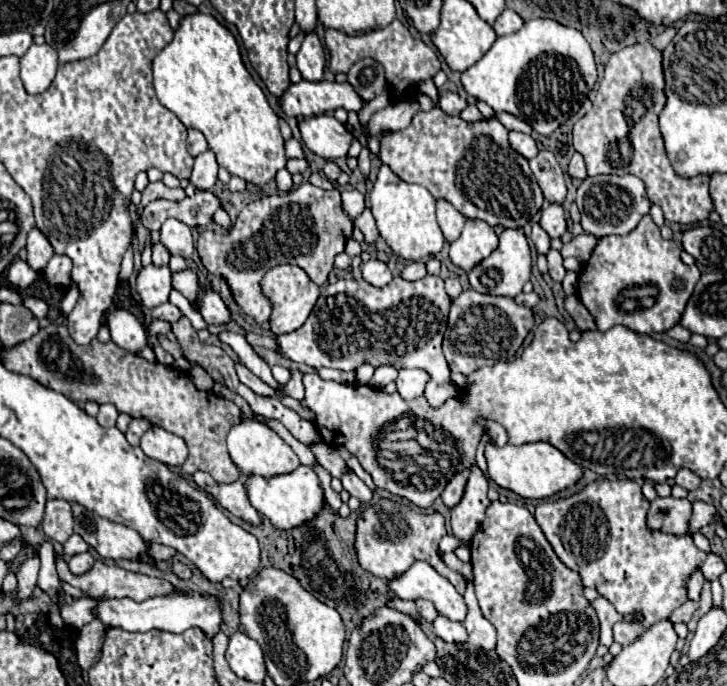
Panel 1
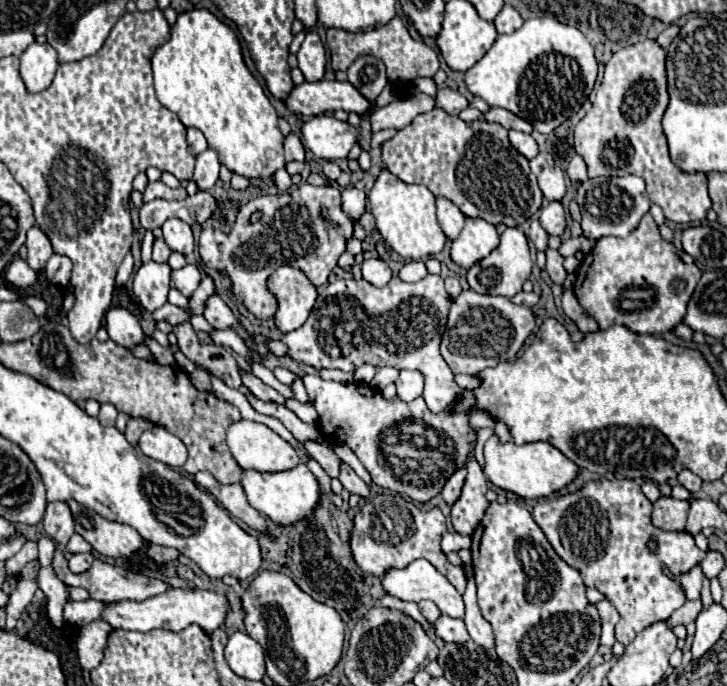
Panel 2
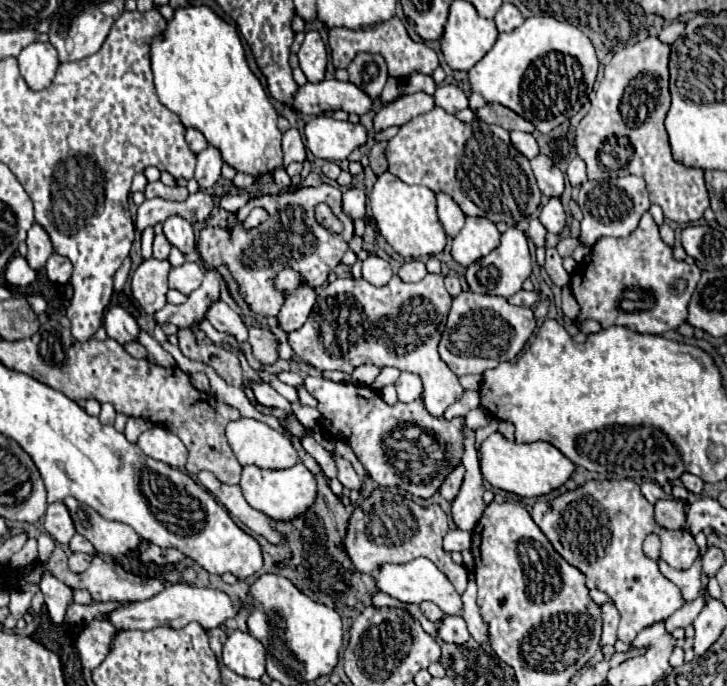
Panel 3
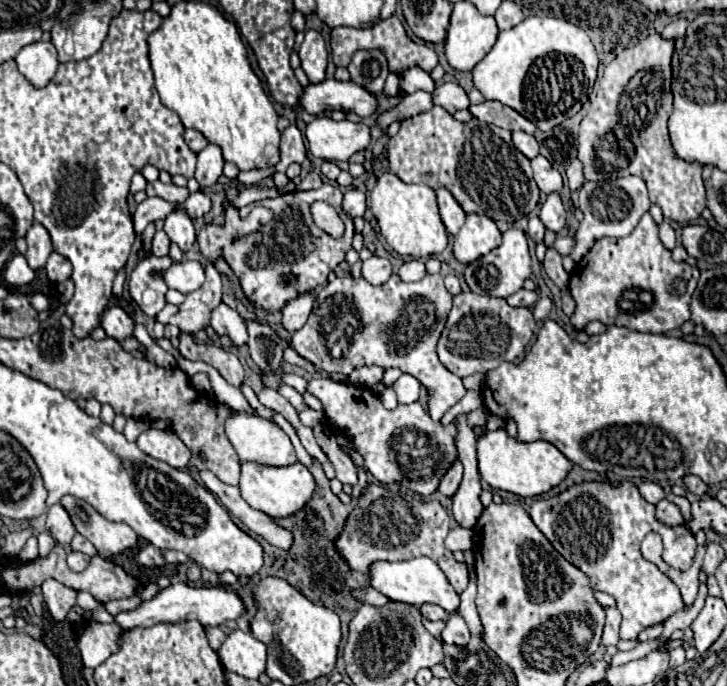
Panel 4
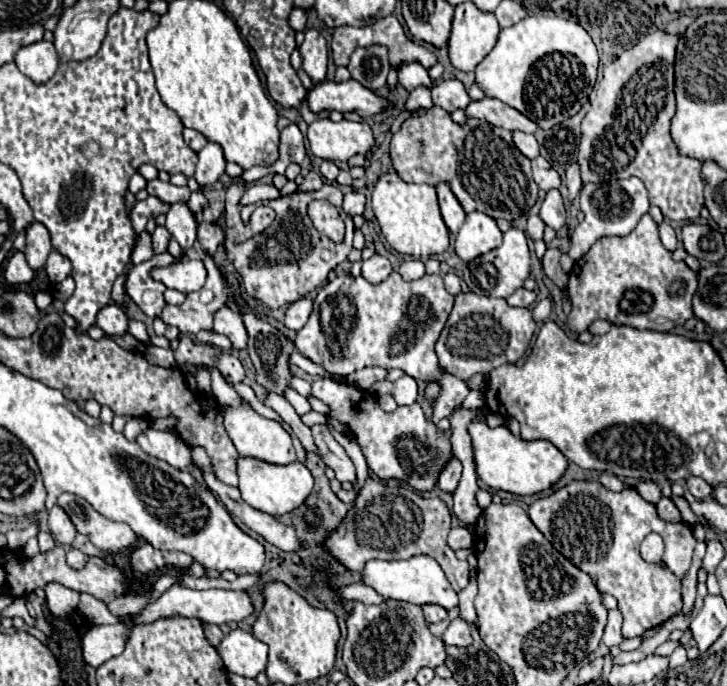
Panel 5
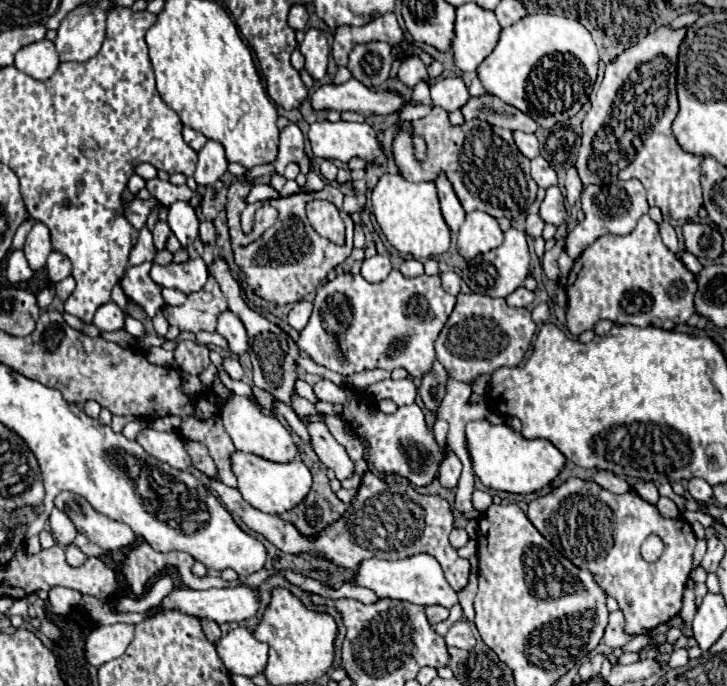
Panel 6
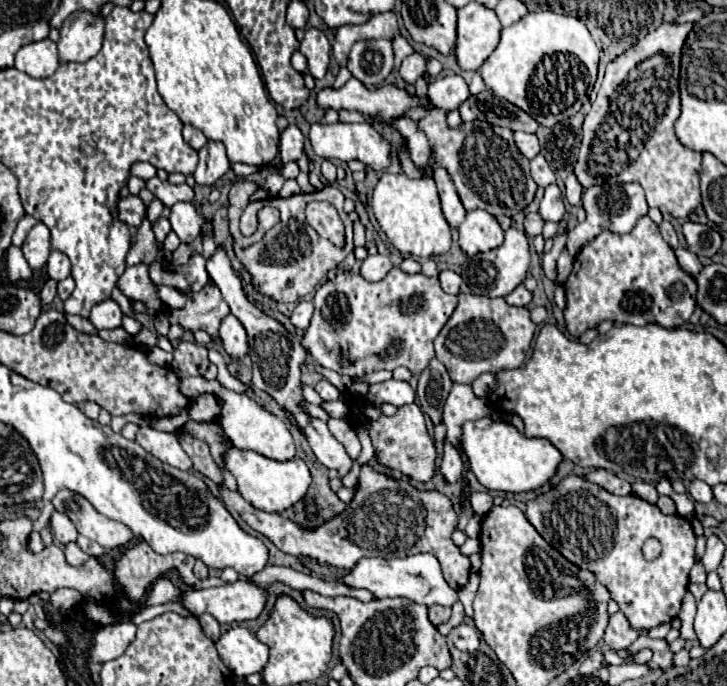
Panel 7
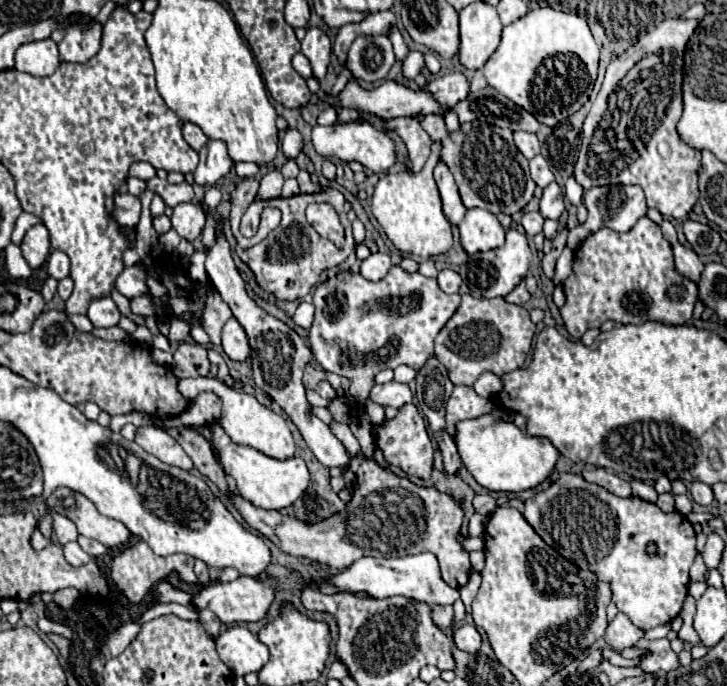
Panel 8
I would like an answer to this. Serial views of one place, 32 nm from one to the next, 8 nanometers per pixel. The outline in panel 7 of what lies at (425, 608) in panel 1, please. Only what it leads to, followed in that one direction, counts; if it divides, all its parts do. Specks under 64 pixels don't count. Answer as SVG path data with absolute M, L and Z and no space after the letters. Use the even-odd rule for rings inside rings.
M430 606L430 620L434 626L446 624L450 620L452 608L444 608L444 606Z

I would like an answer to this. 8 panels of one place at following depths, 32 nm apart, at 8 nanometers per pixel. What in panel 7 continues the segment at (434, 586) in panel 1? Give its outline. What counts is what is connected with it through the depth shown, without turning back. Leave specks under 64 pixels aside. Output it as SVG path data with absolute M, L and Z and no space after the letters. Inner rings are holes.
M414 554L406 558L362 558L356 562L348 574L338 578L340 584L346 584L350 588L364 588L372 592L376 598L388 598L388 596L402 596L408 598L416 604L442 604L442 606L452 606L458 600L458 592L452 590L446 580L442 578L442 570L438 560L432 554Z

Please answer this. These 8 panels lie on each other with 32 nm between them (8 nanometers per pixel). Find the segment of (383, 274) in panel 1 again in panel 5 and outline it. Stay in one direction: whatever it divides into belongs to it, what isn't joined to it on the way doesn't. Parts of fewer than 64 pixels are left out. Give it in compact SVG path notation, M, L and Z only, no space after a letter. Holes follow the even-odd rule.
M374 254L372 258L364 260L362 262L362 276L370 282L370 284L380 284L382 280L386 280L392 272L392 266L390 266L390 260L384 258L384 256L378 256Z

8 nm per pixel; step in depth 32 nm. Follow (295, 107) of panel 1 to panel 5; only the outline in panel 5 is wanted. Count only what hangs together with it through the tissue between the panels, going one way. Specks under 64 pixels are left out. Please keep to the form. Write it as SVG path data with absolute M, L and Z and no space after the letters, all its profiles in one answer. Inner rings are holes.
M356 80L348 82L322 82L314 86L308 96L308 106L312 112L322 112L322 110L338 110L338 112L356 112L362 118L368 118L372 114L384 112L394 106L388 98L364 88Z

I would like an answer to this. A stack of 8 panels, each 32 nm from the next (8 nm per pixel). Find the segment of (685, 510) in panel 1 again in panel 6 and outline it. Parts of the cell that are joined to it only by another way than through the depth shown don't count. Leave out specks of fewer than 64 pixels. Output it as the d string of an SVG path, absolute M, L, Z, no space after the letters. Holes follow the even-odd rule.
M660 496L660 500L658 500L658 510L660 510L660 514L662 516L668 516L668 518L678 518L680 514L678 514L678 508L676 508L676 504L670 500L670 498L664 498L664 496Z

